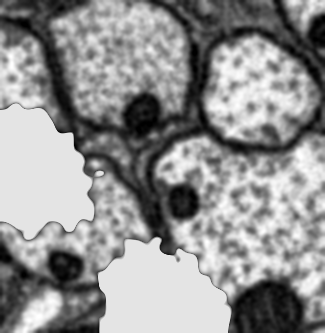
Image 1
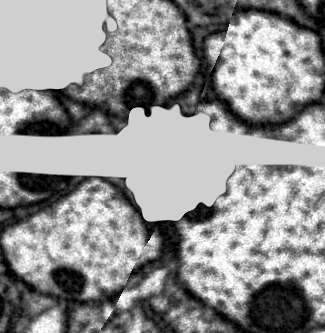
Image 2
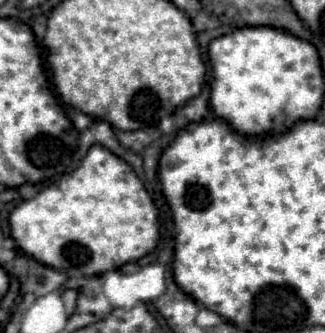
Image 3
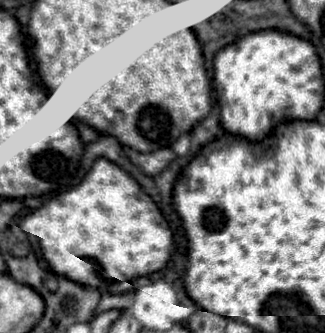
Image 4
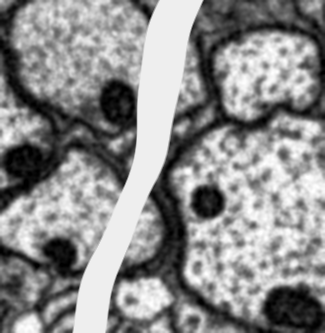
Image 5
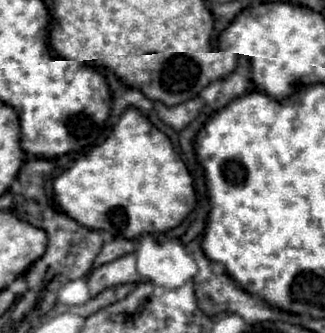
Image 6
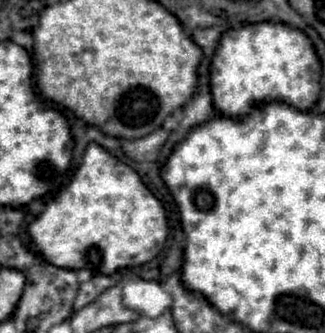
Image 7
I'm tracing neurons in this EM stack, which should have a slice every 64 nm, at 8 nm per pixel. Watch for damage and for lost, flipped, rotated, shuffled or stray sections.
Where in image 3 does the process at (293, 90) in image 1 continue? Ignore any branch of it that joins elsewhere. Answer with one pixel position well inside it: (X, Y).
(264, 81)

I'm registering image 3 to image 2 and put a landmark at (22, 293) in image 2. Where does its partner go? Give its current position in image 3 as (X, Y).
(26, 272)

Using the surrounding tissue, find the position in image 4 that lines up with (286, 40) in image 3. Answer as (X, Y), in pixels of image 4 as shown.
(285, 45)

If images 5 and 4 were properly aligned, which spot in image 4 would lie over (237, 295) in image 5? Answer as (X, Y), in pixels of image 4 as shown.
(240, 299)

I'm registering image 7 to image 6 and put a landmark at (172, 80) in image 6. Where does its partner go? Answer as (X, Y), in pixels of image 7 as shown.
(131, 116)

